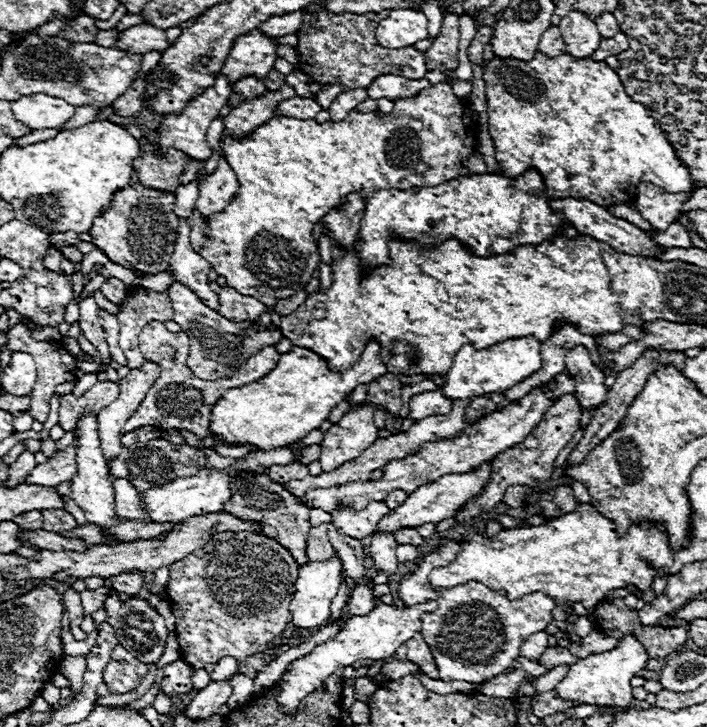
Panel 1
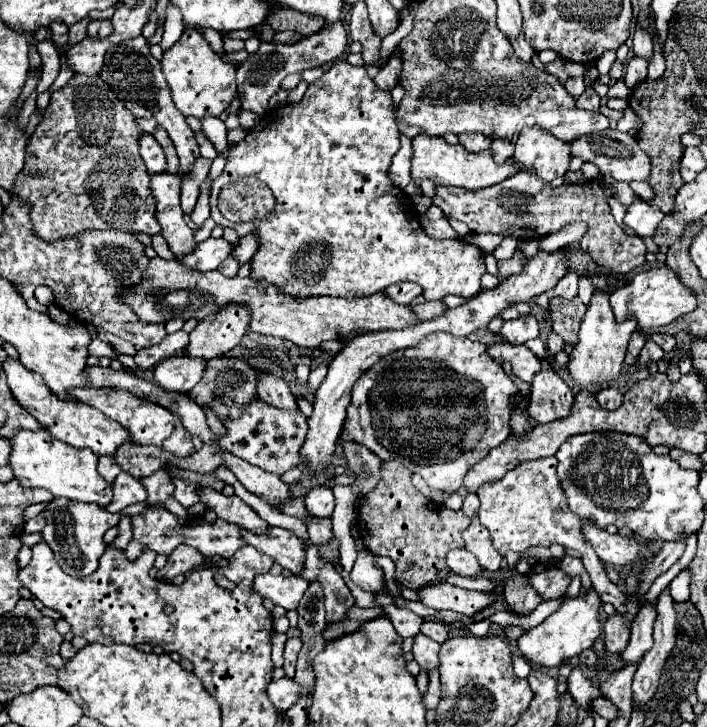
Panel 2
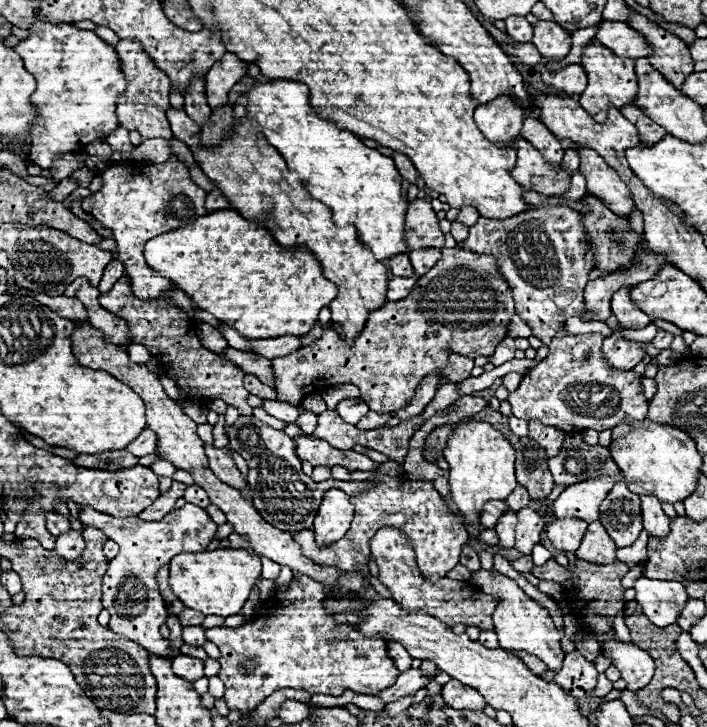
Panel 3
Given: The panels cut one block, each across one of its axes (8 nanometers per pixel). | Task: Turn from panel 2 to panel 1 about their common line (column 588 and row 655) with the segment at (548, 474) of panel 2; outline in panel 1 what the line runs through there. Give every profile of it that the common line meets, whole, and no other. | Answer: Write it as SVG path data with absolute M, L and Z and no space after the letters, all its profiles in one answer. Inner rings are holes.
M550 648L548 652L544 652L544 660L538 660L538 664L544 666L572 666L576 662L578 658L570 654L568 648Z

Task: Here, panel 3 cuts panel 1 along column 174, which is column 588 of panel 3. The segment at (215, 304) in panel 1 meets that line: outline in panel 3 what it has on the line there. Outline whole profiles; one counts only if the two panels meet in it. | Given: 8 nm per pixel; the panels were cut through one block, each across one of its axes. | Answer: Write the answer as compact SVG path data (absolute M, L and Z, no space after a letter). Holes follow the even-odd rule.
M534 206L508 220L480 218L470 228L468 238L458 246L478 254L492 254L496 258L500 274L512 288L516 314L532 328L532 336L542 340L542 344L550 344L568 318L580 316L584 312L584 286L590 280L588 276L594 270L594 264L580 212L564 206Z

